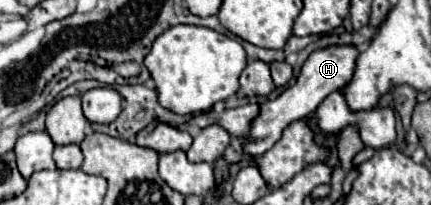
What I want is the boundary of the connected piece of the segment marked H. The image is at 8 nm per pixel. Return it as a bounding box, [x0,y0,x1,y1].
[245,45,359,155]

